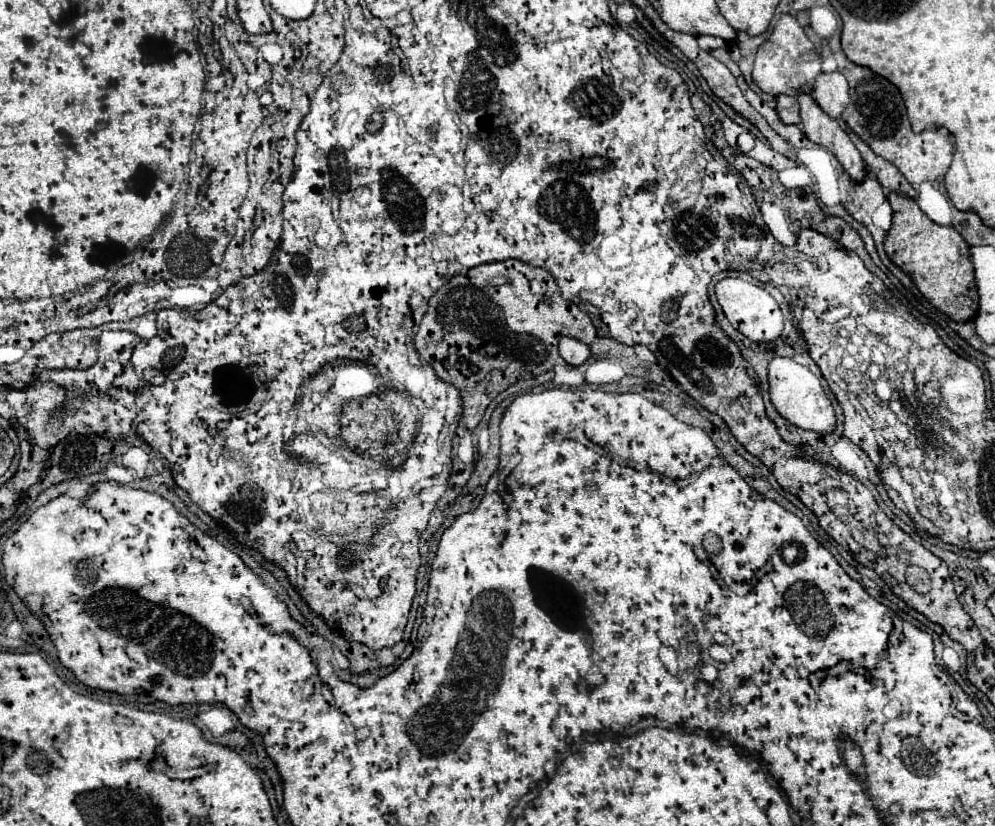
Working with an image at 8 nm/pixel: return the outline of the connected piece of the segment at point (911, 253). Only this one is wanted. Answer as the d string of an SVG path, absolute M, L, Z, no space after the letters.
M895 191L889 193L887 199L893 207L893 225L885 237L885 253L889 259L913 279L923 297L929 299L939 311L949 315L953 321L973 319L979 309L979 295L965 239L953 227L931 221L917 207L915 199L903 197Z

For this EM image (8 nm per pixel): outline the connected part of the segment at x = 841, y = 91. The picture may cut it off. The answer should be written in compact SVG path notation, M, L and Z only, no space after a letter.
M821 73L811 95L829 117L837 119L849 105L849 83L843 73Z

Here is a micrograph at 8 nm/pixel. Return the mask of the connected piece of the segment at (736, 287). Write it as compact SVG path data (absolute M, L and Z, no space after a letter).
M721 279L715 287L719 305L723 307L729 323L741 331L745 337L749 337L751 341L773 341L781 335L783 331L783 315L781 315L781 307L777 305L777 301L759 285L743 281L743 279Z

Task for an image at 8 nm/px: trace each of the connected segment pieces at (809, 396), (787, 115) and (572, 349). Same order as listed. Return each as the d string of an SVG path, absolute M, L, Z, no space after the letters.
M775 357L769 363L769 389L771 401L777 411L793 425L817 433L833 433L837 425L837 417L833 411L833 403L829 395L823 391L819 377L815 377L807 367L795 363L789 357Z
M777 95L777 115L781 117L783 123L791 125L791 123L799 123L799 107L797 107L797 99L791 95Z
M562 336L559 341L559 353L569 365L580 366L591 355L591 349L589 349L589 345L585 345L581 341L572 337Z

